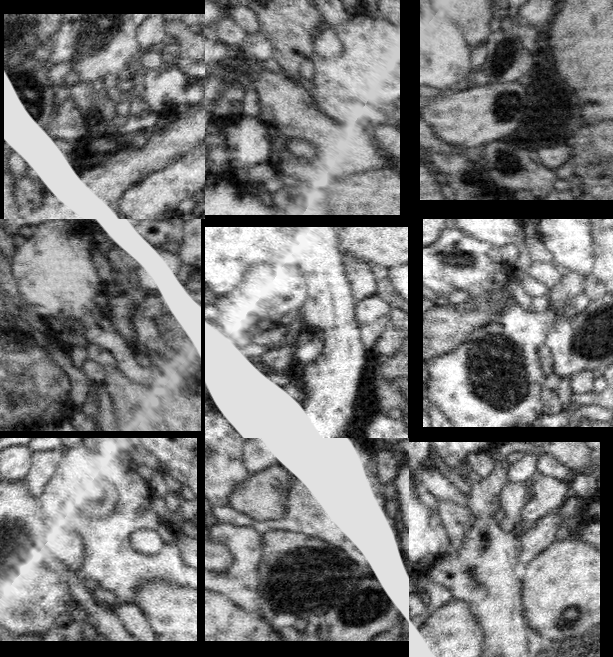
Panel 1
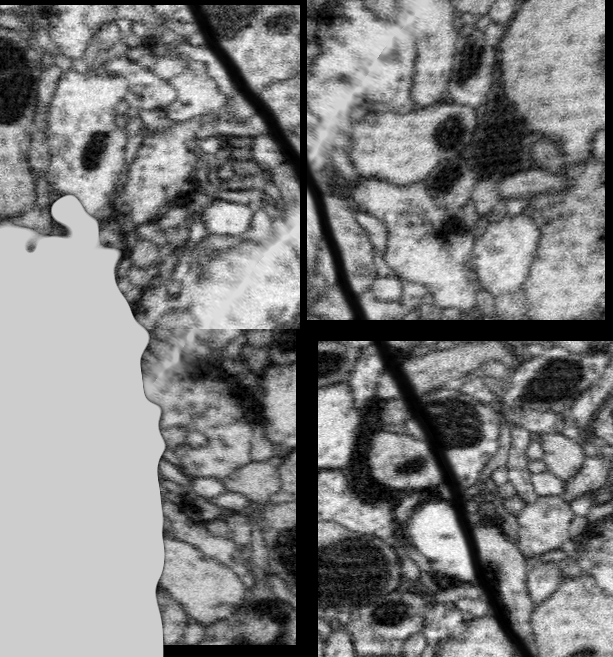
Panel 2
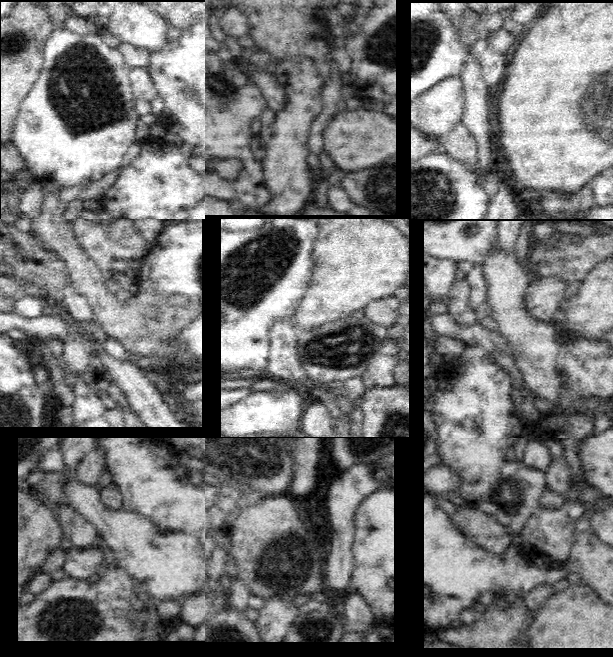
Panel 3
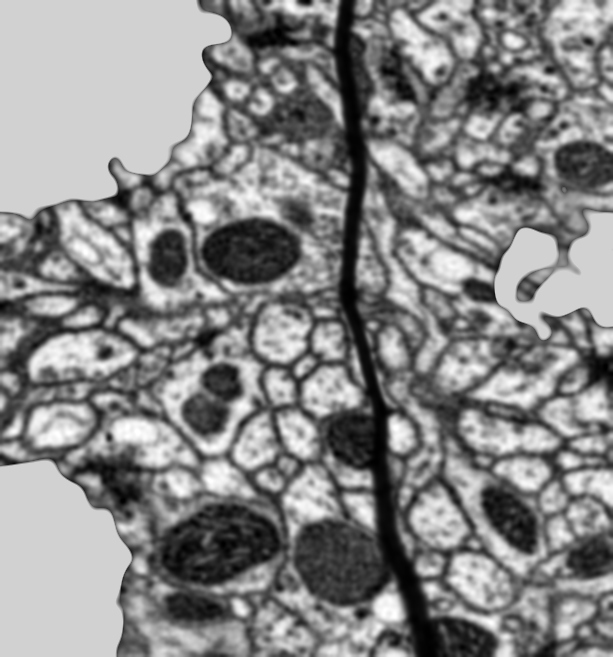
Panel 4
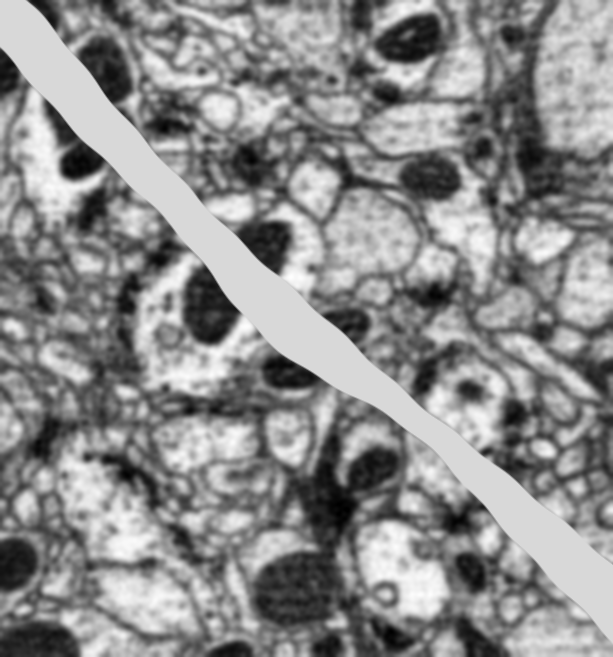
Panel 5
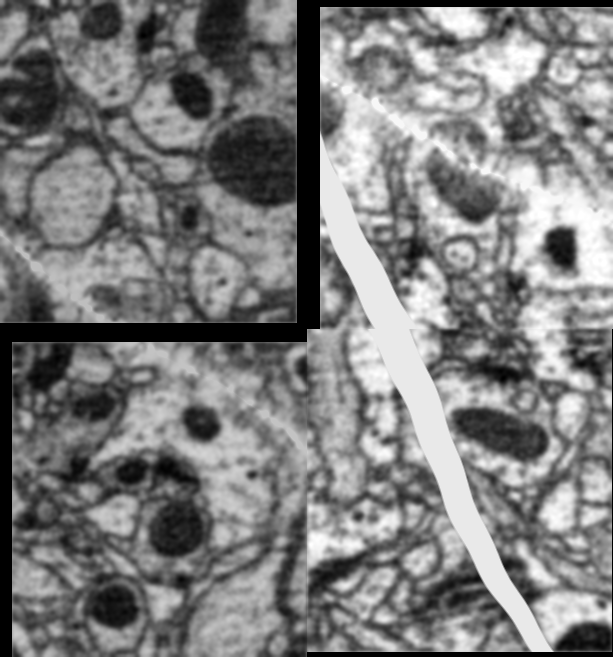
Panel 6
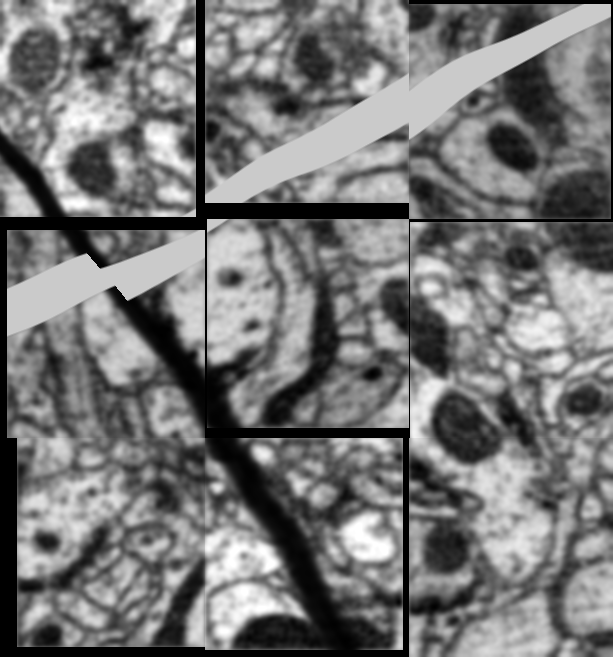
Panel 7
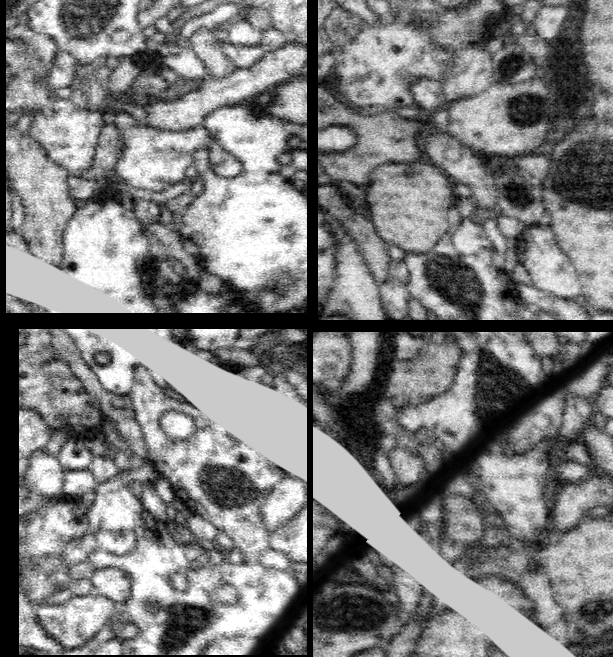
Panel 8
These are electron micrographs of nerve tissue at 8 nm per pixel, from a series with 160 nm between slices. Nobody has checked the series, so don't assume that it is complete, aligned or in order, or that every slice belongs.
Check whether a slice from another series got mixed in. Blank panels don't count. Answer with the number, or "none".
4

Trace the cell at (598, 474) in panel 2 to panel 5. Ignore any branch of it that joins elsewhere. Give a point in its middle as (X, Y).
(575, 461)

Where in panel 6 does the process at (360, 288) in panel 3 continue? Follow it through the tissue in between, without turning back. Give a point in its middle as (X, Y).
(72, 195)

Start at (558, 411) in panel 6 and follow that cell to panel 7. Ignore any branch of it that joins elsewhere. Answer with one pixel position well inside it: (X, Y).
(252, 395)

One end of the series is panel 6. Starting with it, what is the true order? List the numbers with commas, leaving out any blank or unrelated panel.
6, 7, 8, 1, 2, 5, 3

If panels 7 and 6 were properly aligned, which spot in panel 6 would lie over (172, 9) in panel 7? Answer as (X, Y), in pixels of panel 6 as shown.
(540, 25)

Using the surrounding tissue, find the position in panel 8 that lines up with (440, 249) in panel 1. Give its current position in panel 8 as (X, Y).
(441, 260)

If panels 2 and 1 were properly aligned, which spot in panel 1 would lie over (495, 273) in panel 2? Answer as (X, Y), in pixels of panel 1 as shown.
(565, 239)

